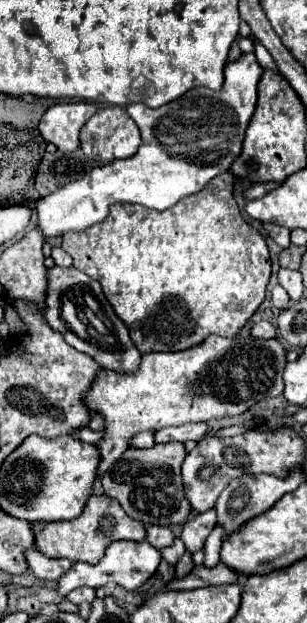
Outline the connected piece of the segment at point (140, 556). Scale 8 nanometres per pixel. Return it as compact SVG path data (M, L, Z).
M118 540L118 542L112 542L108 546L104 558L96 566L76 562L68 572L64 572L60 576L60 580L58 580L58 594L66 596L68 592L72 592L76 588L84 588L84 586L98 588L98 586L104 586L104 584L110 584L110 582L114 582L114 584L118 584L118 586L122 586L126 590L136 590L156 572L160 560L162 560L160 552L152 544L148 544L146 540L142 540L142 542Z

